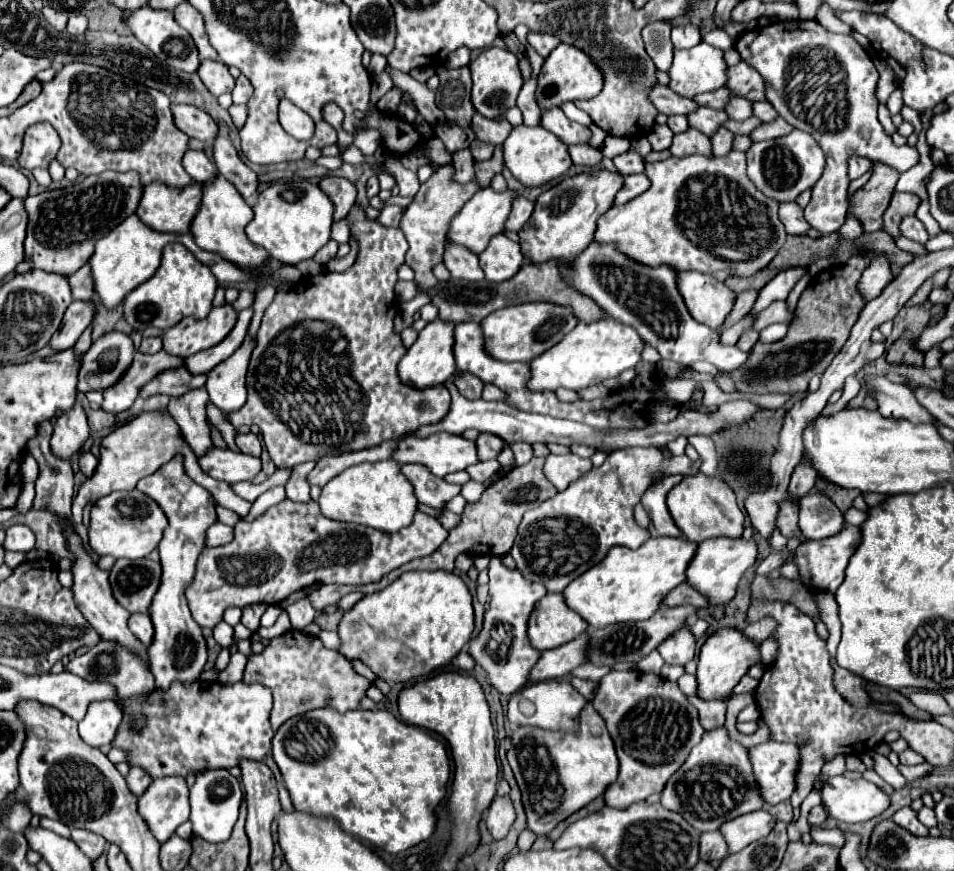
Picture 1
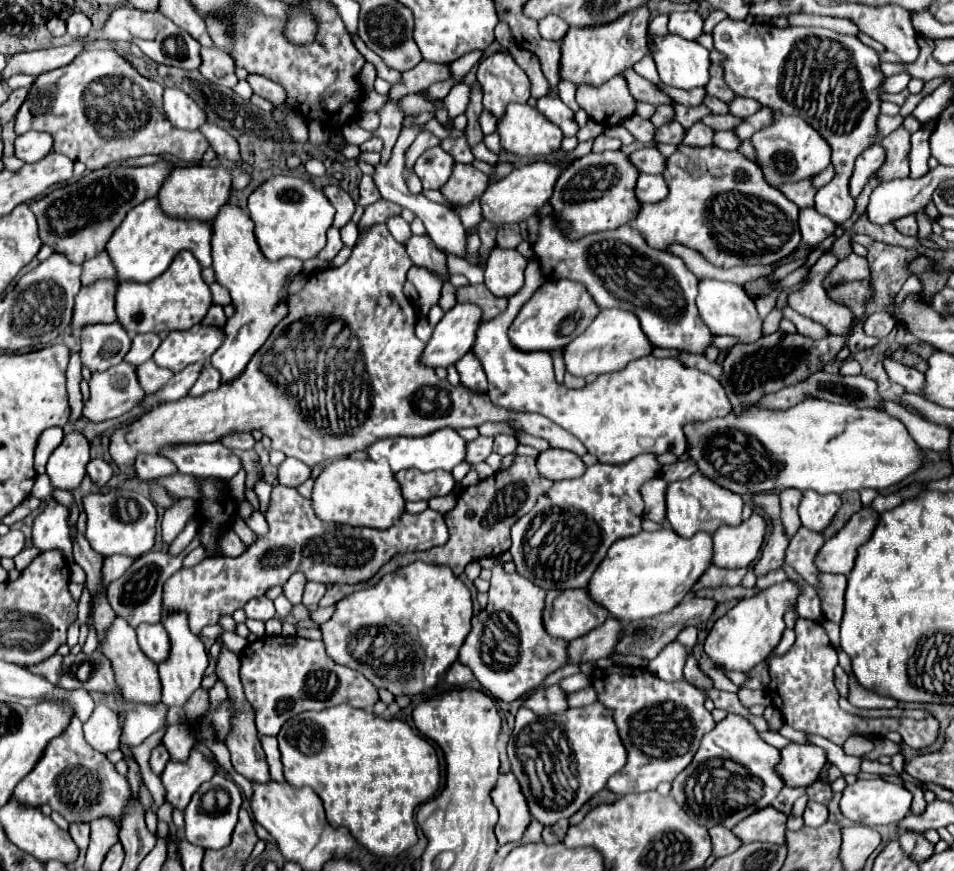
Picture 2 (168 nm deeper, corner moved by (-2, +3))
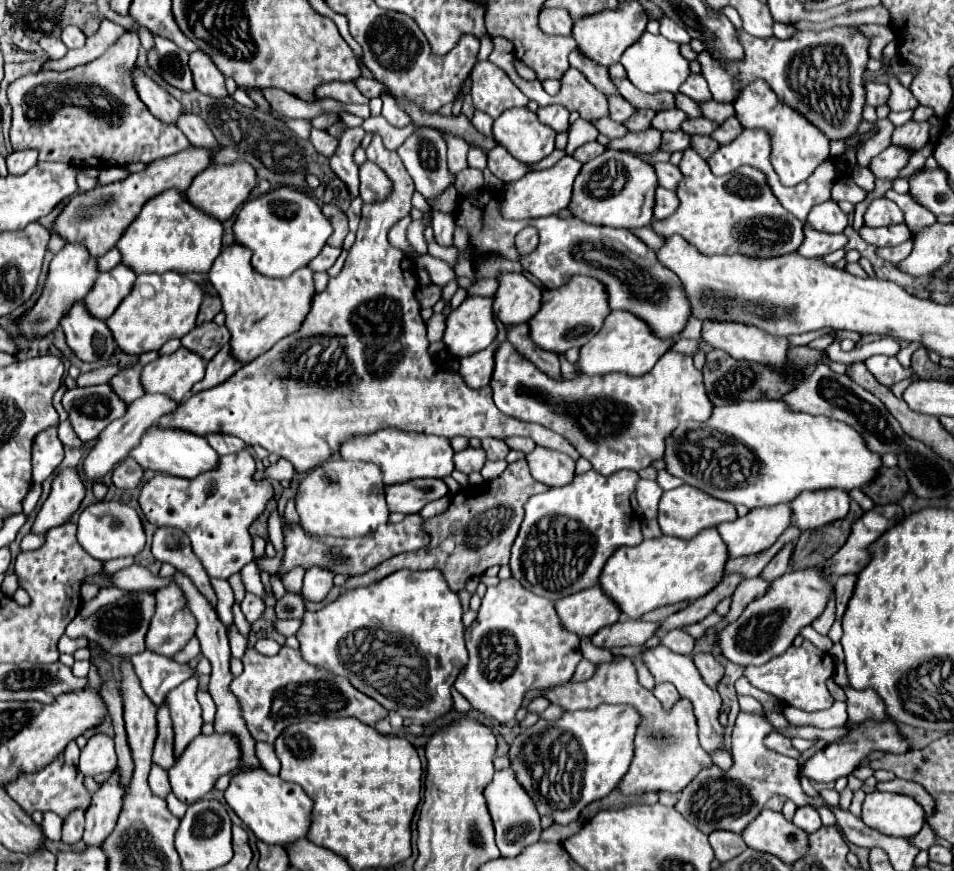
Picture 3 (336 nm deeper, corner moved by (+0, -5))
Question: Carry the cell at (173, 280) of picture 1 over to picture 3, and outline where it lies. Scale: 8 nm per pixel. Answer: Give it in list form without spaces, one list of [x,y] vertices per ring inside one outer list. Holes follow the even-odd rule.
[[[179,272],[139,276],[113,316],[107,318],[107,326],[123,352],[139,356],[149,350],[159,350],[167,340],[183,338],[187,332],[191,332],[197,326],[197,314],[203,298],[205,292]]]

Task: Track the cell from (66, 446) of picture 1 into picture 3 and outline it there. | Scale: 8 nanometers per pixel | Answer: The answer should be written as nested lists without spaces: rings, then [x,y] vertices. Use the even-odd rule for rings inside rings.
[[[77,468],[59,470],[51,482],[49,498],[37,512],[33,532],[43,534],[49,528],[69,522],[71,514],[79,508],[83,498],[85,498],[85,486],[79,478],[79,470]]]

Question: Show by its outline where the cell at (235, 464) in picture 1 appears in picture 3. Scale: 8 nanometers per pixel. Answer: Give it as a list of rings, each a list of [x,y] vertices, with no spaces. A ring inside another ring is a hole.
[[[149,428],[149,432],[145,432],[145,436],[141,438],[141,444],[133,448],[129,456],[135,458],[147,470],[189,480],[197,478],[203,472],[219,468],[219,454],[213,448],[209,448],[205,438],[193,436],[191,432],[165,432],[163,428]]]

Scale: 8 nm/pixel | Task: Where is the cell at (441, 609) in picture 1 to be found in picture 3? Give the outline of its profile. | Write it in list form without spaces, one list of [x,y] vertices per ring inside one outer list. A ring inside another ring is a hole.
[[[397,570],[381,584],[355,588],[319,612],[305,612],[303,626],[295,636],[301,642],[301,654],[309,664],[331,670],[337,676],[345,676],[359,692],[371,696],[387,710],[395,710],[403,718],[411,718],[413,722],[431,722],[453,706],[451,686],[467,664],[467,648],[463,638],[465,626],[461,618],[461,600],[445,584],[441,572]],[[381,632],[383,642],[377,650],[373,650],[373,638]]]

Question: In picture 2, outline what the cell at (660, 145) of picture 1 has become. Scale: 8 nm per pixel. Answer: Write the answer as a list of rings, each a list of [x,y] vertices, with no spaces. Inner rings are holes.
[[[637,114],[621,120],[621,126],[627,128],[635,136],[635,140],[639,140],[639,142],[651,142],[653,140],[655,126],[649,120],[645,120],[645,118],[637,116]]]

